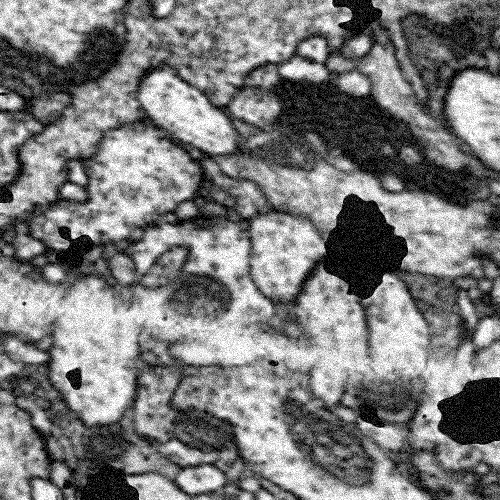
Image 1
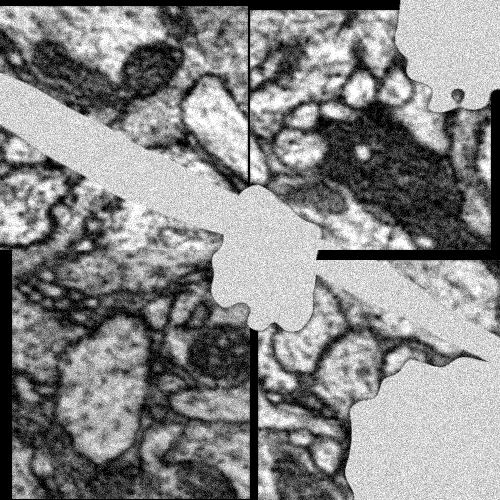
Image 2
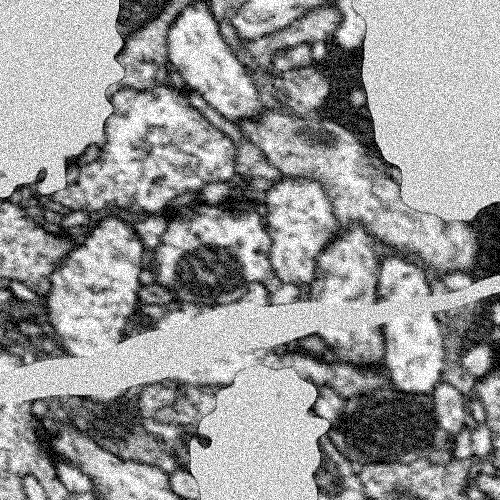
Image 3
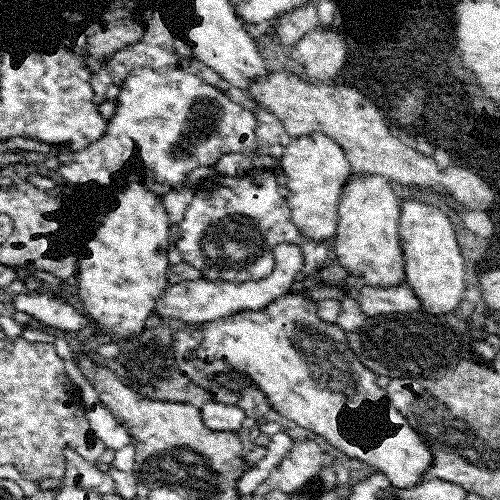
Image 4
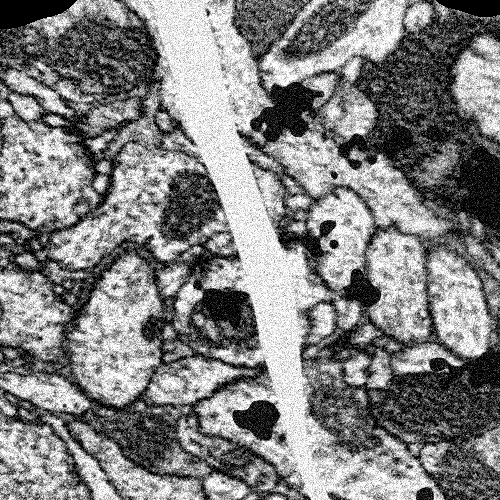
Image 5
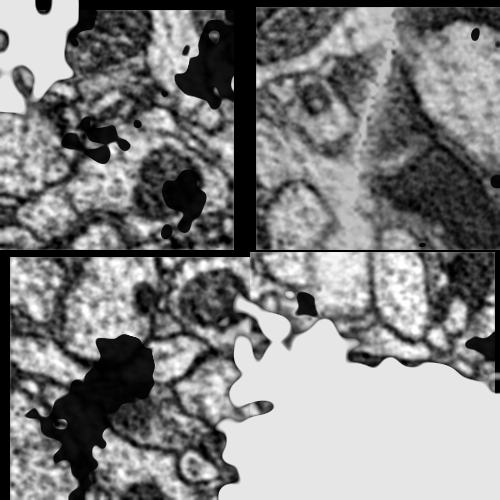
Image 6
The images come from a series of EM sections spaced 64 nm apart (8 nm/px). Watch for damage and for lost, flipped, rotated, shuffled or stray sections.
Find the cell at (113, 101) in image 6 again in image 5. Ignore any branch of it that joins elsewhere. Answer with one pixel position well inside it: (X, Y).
(94, 145)

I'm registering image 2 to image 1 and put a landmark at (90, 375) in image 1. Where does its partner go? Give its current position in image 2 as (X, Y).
(95, 421)

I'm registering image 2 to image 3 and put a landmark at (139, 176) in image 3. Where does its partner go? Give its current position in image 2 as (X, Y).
(146, 257)

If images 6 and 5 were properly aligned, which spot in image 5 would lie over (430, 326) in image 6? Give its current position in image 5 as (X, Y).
(489, 337)

